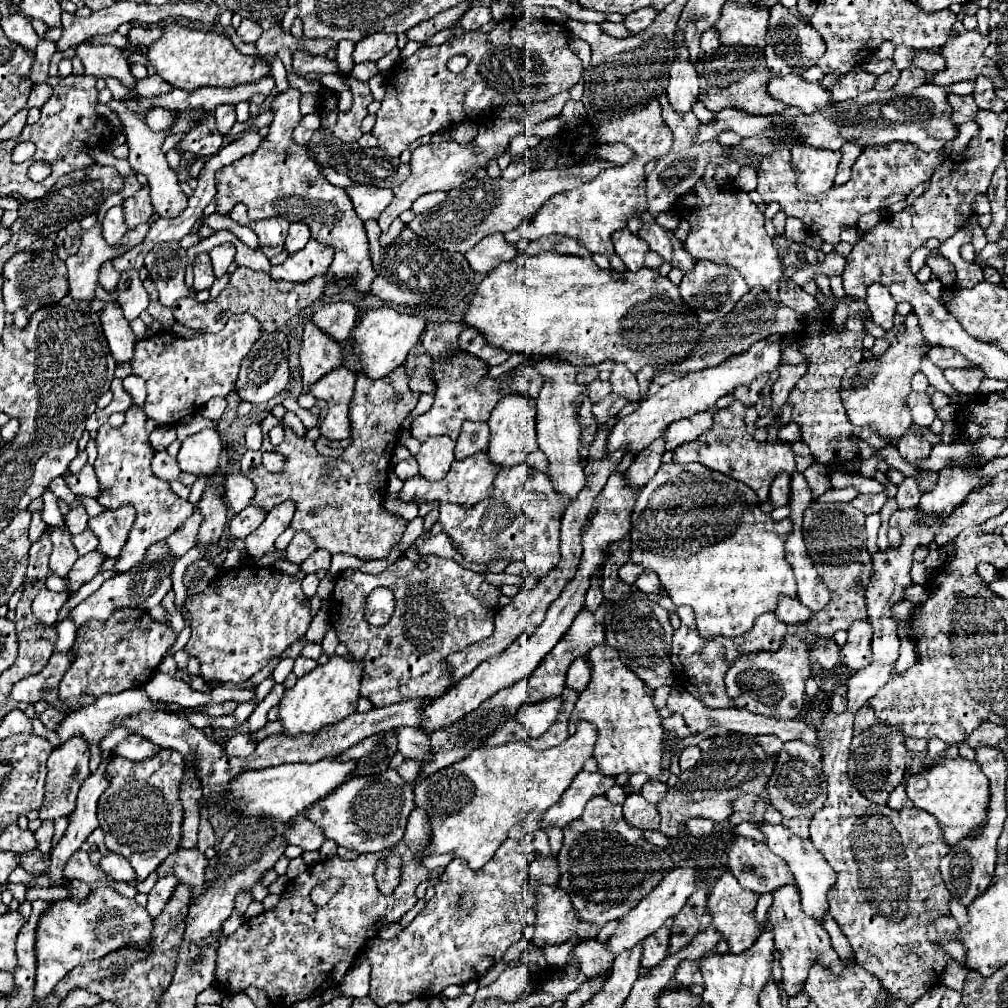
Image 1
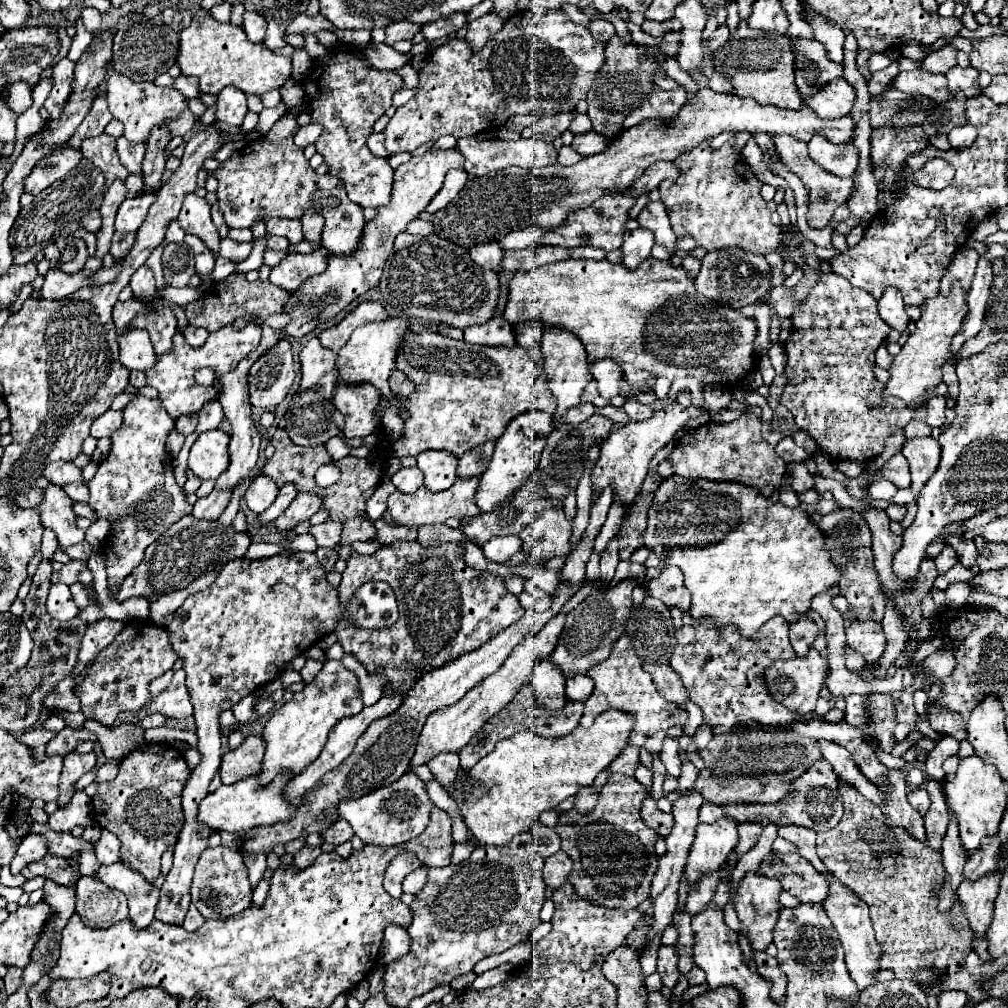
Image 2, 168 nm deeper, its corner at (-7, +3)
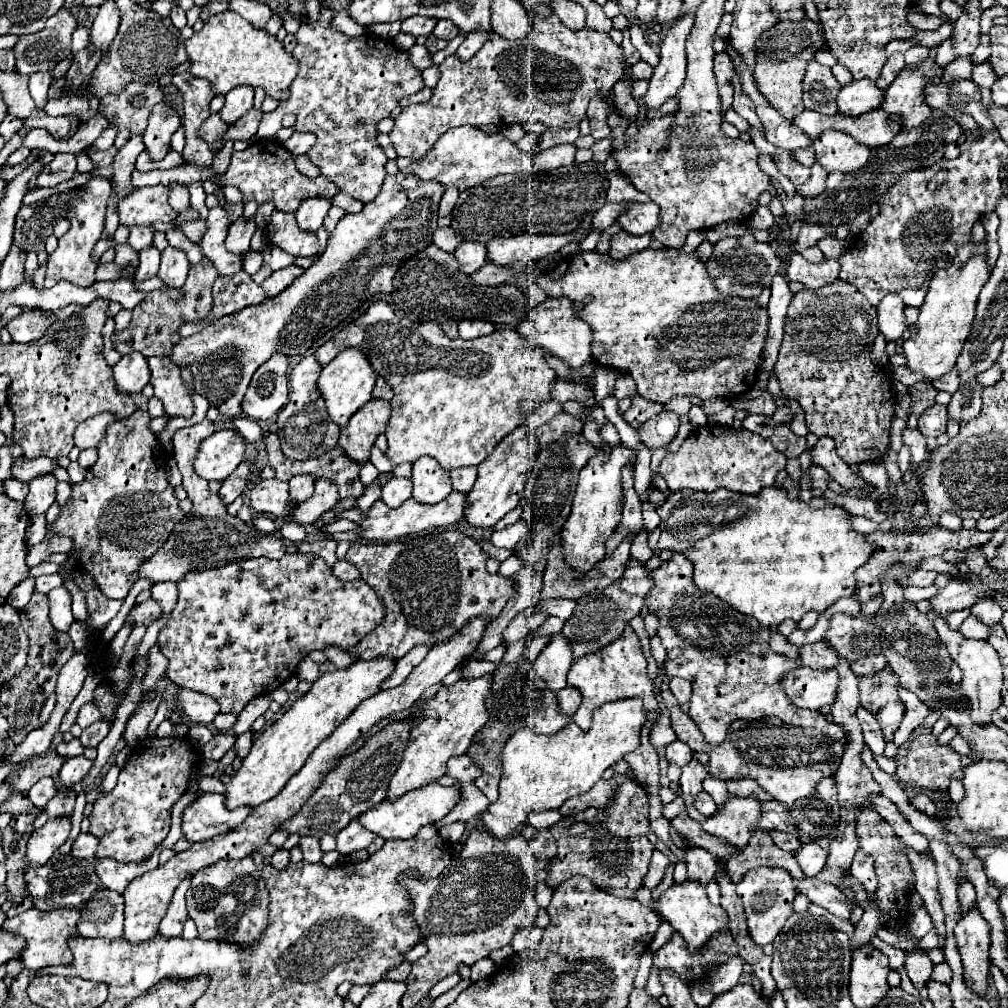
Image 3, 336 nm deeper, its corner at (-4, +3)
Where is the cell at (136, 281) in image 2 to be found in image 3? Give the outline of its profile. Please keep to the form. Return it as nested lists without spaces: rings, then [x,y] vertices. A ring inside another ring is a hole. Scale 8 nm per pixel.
[[[147,247],[139,253],[139,269],[135,271],[135,281],[143,281],[143,279],[151,279],[157,275],[159,271],[159,261],[161,261],[161,253],[155,247]]]

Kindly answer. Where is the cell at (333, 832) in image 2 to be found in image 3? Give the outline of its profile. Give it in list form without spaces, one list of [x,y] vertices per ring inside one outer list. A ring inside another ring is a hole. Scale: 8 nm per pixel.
[[[357,819],[351,821],[343,831],[337,833],[337,851],[343,853],[343,855],[349,855],[353,851],[359,851],[359,849],[367,849],[373,839],[377,835],[373,835],[371,831],[367,831]]]

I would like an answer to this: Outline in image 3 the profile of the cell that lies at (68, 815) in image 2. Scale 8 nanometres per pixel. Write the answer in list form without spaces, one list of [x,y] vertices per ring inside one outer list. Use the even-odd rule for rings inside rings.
[[[55,793],[55,797],[45,805],[45,811],[49,813],[49,817],[61,817],[61,815],[71,815],[73,813],[73,805],[75,805],[75,797],[77,793]]]

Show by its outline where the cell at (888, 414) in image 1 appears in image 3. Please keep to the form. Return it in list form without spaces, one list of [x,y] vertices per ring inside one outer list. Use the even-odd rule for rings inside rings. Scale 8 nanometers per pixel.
[[[985,243],[963,245],[957,251],[951,267],[947,271],[937,271],[937,275],[931,279],[925,303],[919,309],[917,333],[903,343],[903,351],[909,361],[907,367],[911,371],[919,371],[927,377],[927,381],[933,381],[955,367],[955,359],[959,357],[973,325],[979,291],[989,281],[989,275],[991,269],[987,263]]]

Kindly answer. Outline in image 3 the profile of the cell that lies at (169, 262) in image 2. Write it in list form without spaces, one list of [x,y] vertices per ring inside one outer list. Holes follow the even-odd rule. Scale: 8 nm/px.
[[[167,247],[161,253],[161,269],[159,269],[159,279],[169,285],[169,287],[181,287],[187,279],[189,273],[189,261],[183,255],[183,251]]]

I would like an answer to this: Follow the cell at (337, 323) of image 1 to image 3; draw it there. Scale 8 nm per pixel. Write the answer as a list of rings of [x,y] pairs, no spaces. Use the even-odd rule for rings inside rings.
[[[375,301],[357,321],[321,345],[315,359],[325,367],[347,347],[361,349],[371,361],[373,371],[379,373],[395,393],[391,399],[391,421],[385,437],[389,441],[387,457],[397,465],[413,463],[423,455],[433,457],[445,471],[465,465],[479,465],[487,459],[487,455],[491,455],[505,435],[523,423],[523,415],[519,415],[517,405],[523,399],[549,401],[549,389],[555,381],[555,371],[547,367],[541,349],[533,349],[529,339],[525,339],[517,329],[499,327],[491,335],[473,341],[449,339],[441,331],[439,323],[401,321],[387,301]]]

